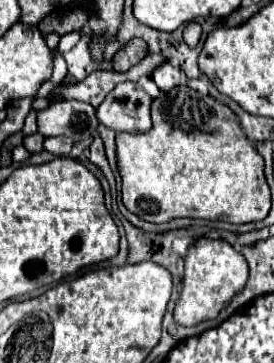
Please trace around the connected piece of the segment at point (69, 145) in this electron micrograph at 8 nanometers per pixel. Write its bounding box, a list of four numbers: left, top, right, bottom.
[45,137,73,157]

